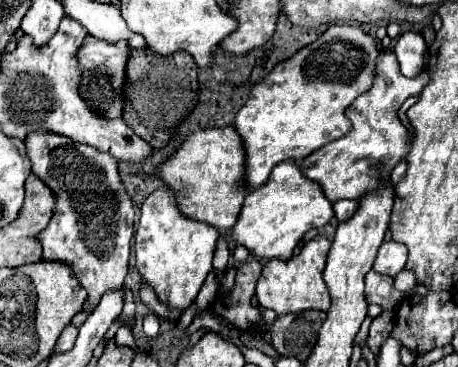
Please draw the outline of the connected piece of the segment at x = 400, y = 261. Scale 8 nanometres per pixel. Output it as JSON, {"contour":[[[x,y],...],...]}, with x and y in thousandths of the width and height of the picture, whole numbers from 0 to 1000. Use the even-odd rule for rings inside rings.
{"contour":[[[838,654],[825,676],[812,736],[847,752],[865,752],[886,725],[886,676],[865,654]]]}

